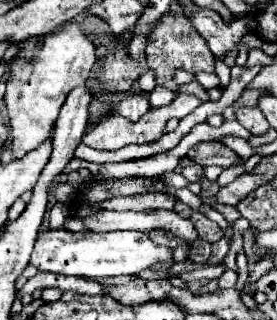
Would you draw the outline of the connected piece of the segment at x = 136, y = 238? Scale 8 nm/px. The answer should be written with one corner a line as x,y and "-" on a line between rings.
64,228
46,230
38,236
30,264
42,272
56,272
64,276
80,278
108,278
120,274
138,274
156,262
170,262
172,250
150,244
150,238
142,232
68,232

